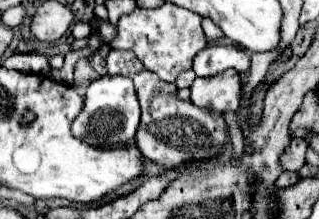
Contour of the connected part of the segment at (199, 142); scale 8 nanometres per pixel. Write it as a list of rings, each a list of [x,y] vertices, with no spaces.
[[[111,49],[107,57],[107,73],[133,79],[141,101],[141,123],[135,135],[135,143],[141,153],[161,169],[169,171],[193,161],[213,159],[225,151],[229,139],[225,133],[223,113],[217,113],[209,107],[197,107],[189,99],[179,99],[177,85],[161,81],[155,73],[145,69],[145,65],[133,53]]]

